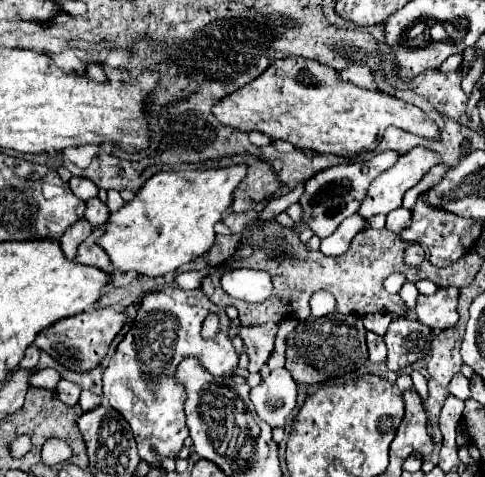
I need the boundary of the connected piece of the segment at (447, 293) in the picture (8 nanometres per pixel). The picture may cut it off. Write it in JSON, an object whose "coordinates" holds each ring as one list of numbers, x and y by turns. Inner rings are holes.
{"coordinates":[[455,287,437,289,435,295,419,295,417,299,417,321,431,329,451,329,459,321,457,313,459,291]]}

